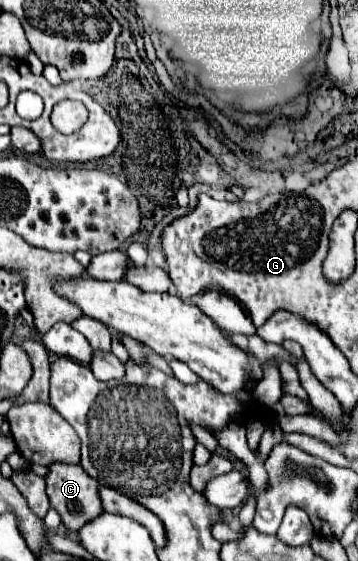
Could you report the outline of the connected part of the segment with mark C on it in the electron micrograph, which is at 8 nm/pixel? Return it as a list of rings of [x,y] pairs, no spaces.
[[[51,463],[45,483],[47,483],[47,495],[51,501],[51,507],[57,509],[63,525],[69,531],[81,529],[81,525],[85,525],[85,521],[91,521],[91,517],[97,517],[97,513],[101,513],[101,501],[97,497],[97,481],[91,479],[79,465]]]

